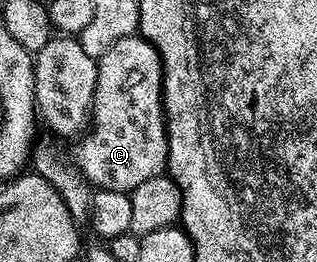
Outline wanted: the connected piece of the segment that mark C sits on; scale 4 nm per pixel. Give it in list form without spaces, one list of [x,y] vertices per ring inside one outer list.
[[[134,36],[115,40],[115,44],[111,44],[111,48],[96,59],[96,64],[98,78],[91,125],[80,139],[82,142],[74,148],[73,154],[71,152],[71,161],[91,187],[132,192],[143,184],[143,180],[151,180],[162,174],[169,160],[169,138],[165,134],[165,108],[161,100],[161,57],[145,38]]]

